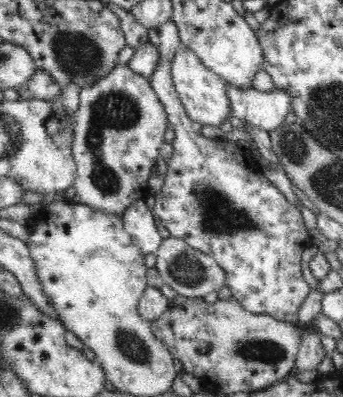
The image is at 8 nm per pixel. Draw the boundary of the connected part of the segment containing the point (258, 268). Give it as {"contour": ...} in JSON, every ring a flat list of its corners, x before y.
{"contour":[[168,21,160,27,148,29,148,35,150,41,159,46,162,54,158,69,153,71,149,78,149,84,164,107,169,125,175,131,173,154,166,161,167,172,164,183,160,193,154,196,154,213,160,217,170,236,186,241,192,248,199,249,217,261,224,272,224,285,230,288,232,296,248,311,268,314,292,326,299,325,300,305,304,303,311,290,302,276,304,273,300,260,302,251,314,245,300,210,288,202,276,185,266,178,249,149,240,145,230,147,228,144,217,142,214,138,201,136,193,129,193,124,188,121,188,116,179,103,170,71,171,59,181,44,176,25]]}

